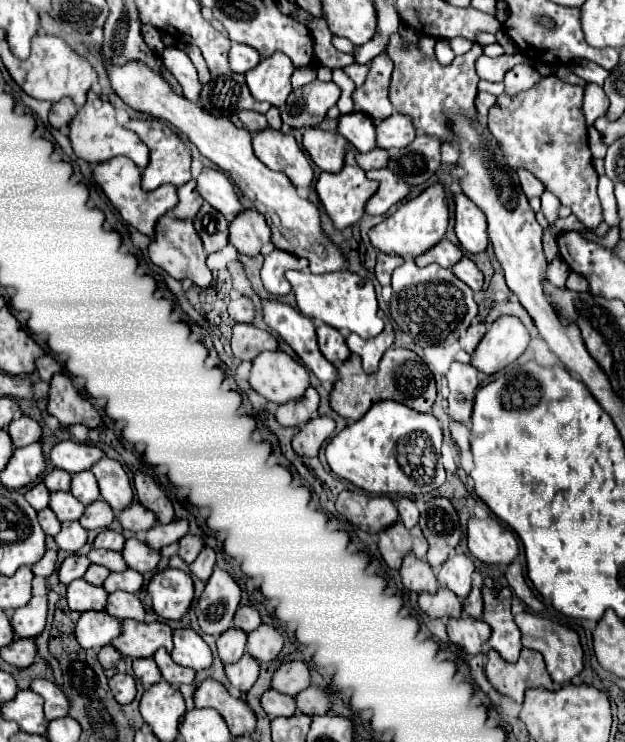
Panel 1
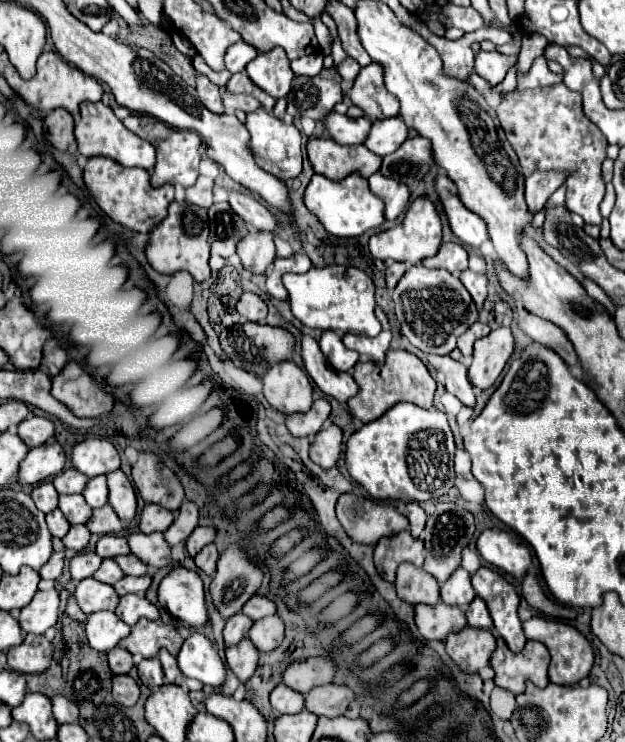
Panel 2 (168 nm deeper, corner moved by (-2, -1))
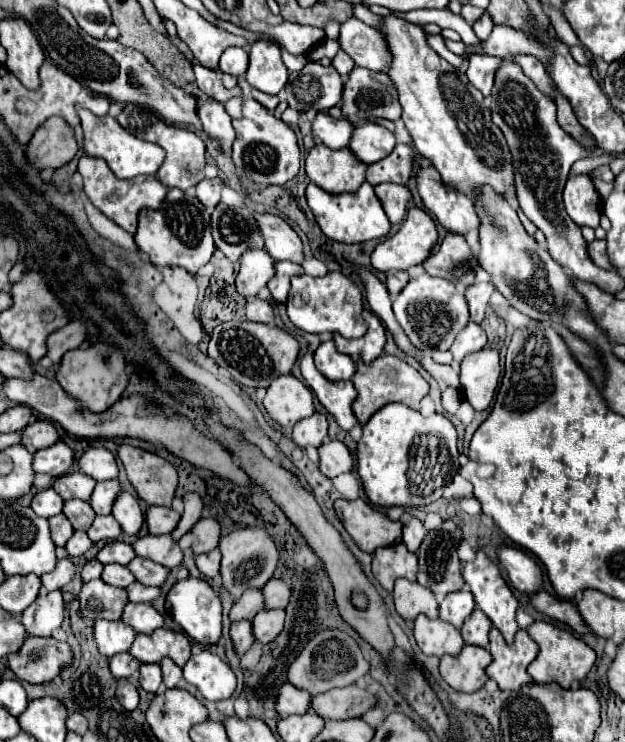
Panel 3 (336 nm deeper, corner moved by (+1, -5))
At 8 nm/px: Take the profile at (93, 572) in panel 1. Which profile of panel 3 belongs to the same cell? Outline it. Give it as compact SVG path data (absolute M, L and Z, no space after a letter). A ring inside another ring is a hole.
M107 564L101 578L107 584L117 586L117 588L127 588L129 584L135 582L135 576L131 574L131 570L127 566L121 566L121 564Z

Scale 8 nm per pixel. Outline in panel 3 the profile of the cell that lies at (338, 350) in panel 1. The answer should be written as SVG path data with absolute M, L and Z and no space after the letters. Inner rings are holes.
M323 342L315 350L315 366L329 380L349 380L355 374L355 362L347 354L339 354L333 342Z

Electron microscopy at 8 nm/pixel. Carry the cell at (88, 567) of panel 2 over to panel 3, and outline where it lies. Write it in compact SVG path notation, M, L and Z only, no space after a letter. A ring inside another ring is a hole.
M91 560L91 562L87 562L87 564L83 566L83 572L81 572L83 582L89 582L89 580L99 578L101 572L103 572L103 564L101 564L99 560Z

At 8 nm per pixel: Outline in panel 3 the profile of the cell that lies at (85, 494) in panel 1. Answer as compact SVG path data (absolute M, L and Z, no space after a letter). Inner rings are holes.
M107 480L107 482L97 482L95 490L93 490L93 496L89 500L89 504L93 506L93 510L101 516L107 516L111 514L111 508L113 508L113 502L115 498L119 496L121 492L121 484L119 480Z

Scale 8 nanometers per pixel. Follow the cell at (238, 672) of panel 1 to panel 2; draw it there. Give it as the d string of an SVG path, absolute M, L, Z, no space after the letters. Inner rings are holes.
M244 638L238 646L226 648L226 662L240 682L248 682L258 668L258 650L248 638Z

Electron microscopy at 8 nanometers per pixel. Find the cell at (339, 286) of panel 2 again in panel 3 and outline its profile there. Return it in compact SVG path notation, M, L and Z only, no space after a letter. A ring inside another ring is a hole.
M329 272L323 278L313 276L295 276L291 278L291 292L287 300L289 320L305 332L339 332L343 338L359 338L367 332L367 326L361 318L363 294L361 290L341 272Z

